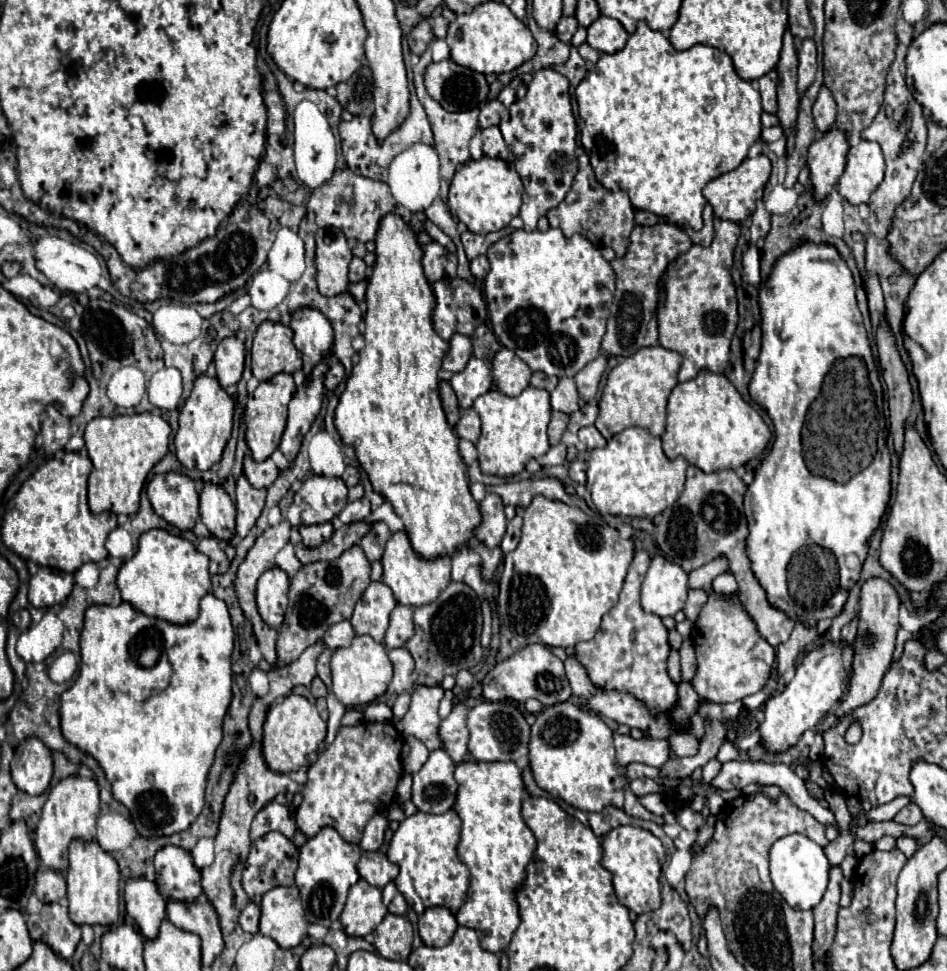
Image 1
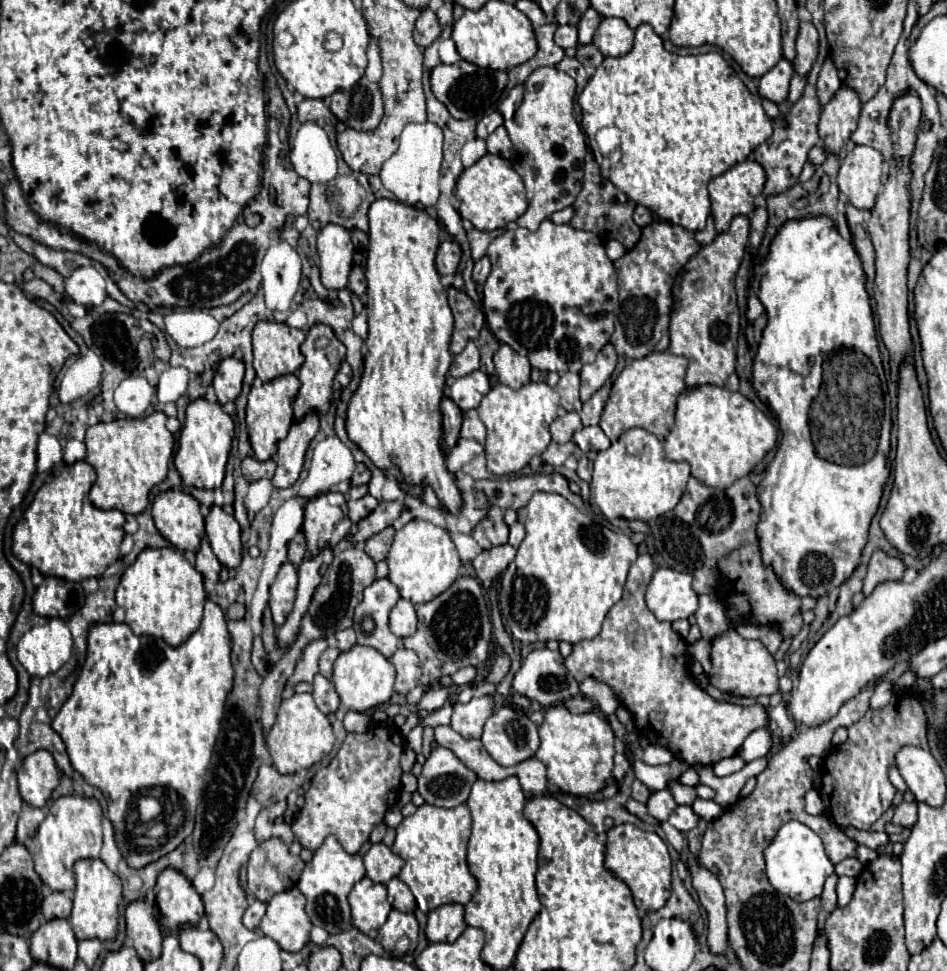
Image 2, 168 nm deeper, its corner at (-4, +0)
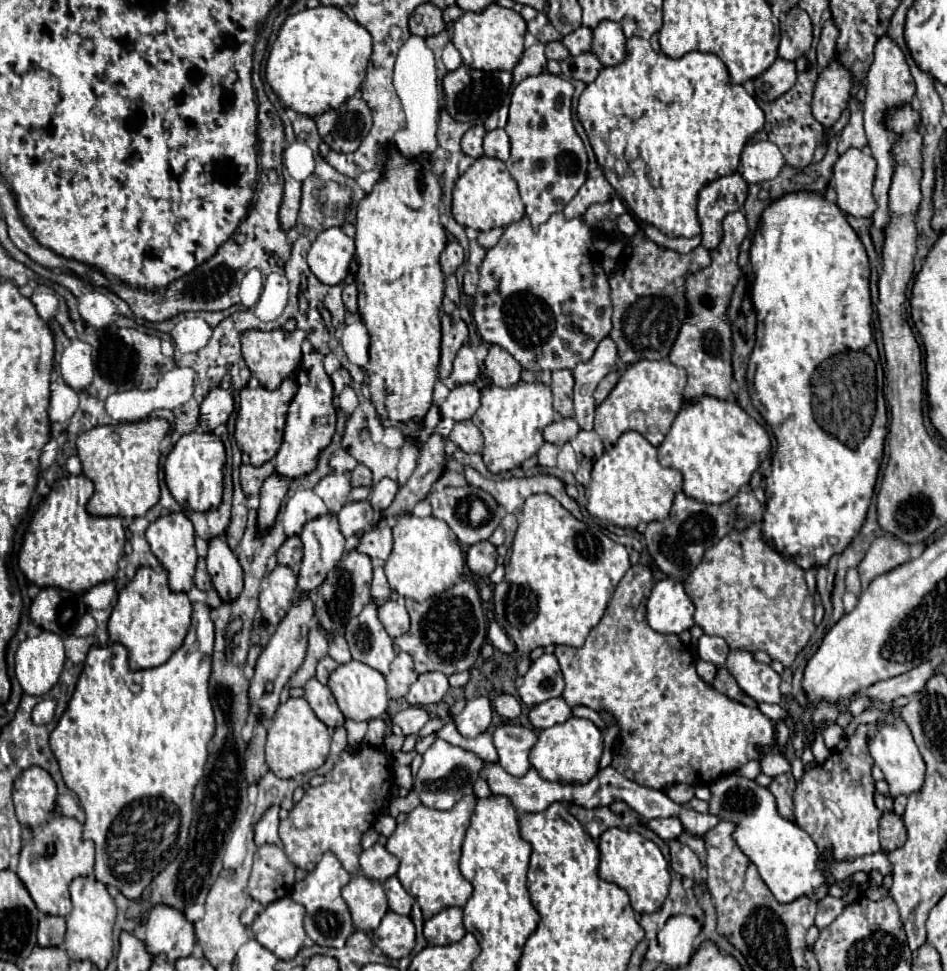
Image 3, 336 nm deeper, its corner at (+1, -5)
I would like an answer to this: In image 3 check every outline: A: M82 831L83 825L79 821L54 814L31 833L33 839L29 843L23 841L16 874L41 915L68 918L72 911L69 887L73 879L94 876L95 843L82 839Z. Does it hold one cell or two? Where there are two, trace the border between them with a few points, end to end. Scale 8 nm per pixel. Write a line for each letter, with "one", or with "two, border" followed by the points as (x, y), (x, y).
A: one

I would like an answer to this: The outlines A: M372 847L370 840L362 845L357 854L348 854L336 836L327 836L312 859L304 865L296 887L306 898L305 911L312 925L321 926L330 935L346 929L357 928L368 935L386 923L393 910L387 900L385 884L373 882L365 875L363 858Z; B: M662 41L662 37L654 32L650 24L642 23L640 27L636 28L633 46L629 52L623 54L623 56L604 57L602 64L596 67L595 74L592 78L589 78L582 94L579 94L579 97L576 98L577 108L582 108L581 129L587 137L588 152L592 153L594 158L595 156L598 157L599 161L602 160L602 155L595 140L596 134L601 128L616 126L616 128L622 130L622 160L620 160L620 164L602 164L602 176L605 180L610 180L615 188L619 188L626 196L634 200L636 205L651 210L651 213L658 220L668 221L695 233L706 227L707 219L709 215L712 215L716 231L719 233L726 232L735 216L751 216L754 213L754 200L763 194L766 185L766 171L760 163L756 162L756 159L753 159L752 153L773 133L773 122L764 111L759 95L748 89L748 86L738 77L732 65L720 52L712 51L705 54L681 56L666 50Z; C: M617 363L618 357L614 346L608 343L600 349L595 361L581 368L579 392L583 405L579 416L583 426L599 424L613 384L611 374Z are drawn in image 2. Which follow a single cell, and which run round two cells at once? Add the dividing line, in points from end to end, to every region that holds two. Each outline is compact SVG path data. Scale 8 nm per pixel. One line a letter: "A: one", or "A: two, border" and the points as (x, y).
A: two, border (365, 875), (351, 888), (347, 895), (347, 901), (350, 906), (350, 923), (352, 925)
B: two, border (751, 156), (736, 162), (726, 171), (716, 175), (707, 184), (706, 189), (711, 214)
C: two, border (610, 380), (604, 383), (583, 403)

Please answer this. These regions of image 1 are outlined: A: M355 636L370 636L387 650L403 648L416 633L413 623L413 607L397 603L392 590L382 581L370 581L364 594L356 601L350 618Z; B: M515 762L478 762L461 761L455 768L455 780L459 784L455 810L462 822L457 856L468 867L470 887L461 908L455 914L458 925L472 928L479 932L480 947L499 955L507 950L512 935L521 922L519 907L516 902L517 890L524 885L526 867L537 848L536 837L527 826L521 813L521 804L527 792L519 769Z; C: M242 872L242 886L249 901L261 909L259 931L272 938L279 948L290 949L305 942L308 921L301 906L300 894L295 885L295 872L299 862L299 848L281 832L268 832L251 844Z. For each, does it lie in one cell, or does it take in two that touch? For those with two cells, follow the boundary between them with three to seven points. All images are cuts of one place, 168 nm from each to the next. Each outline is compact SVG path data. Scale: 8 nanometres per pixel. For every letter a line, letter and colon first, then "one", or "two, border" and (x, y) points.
A: two, border (397, 603), (389, 612), (383, 643)
B: one
C: two, border (294, 885), (272, 887), (261, 897), (260, 905)

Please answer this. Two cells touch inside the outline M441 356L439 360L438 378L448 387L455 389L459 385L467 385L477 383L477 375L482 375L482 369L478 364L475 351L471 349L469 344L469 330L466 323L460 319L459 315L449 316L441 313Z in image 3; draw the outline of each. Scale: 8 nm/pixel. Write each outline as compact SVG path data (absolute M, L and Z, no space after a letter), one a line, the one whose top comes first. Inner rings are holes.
M441 313L441 356L439 360L438 378L449 377L453 370L453 360L463 344L469 343L469 330L459 315L449 316Z
M469 343L463 344L459 349L455 359L453 360L453 370L449 377L442 379L442 382L448 389L455 389L459 385L467 385L477 383L477 375L482 375L482 369L478 364L475 351L471 349Z

